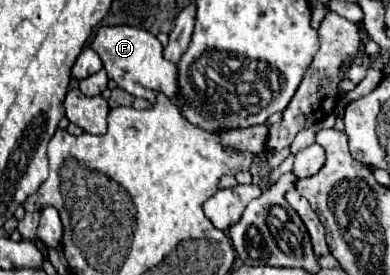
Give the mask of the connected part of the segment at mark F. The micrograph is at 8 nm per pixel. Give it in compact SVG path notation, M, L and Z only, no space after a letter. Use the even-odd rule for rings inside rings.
M103 25L91 41L91 49L101 57L109 79L113 79L117 87L125 89L133 97L143 97L149 103L155 103L157 93L163 91L179 107L179 85L175 85L177 65L163 57L163 45L149 31L129 25Z

